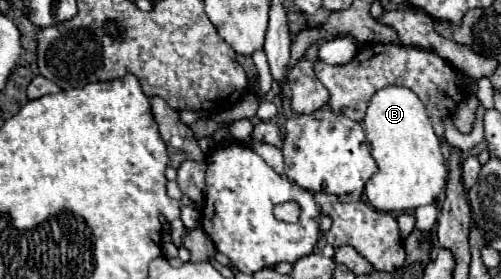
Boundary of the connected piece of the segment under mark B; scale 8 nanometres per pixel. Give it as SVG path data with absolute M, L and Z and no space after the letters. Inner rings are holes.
M406 86L380 88L380 90L376 90L376 94L370 100L362 124L366 130L366 140L370 142L370 148L372 148L370 150L372 158L378 164L378 172L366 182L364 192L368 196L368 202L376 210L382 210L382 212L412 212L418 206L438 200L438 196L442 194L442 190L446 186L446 164L444 164L444 156L440 152L440 140L434 134L432 122L426 114L424 104L420 102L420 98Z

